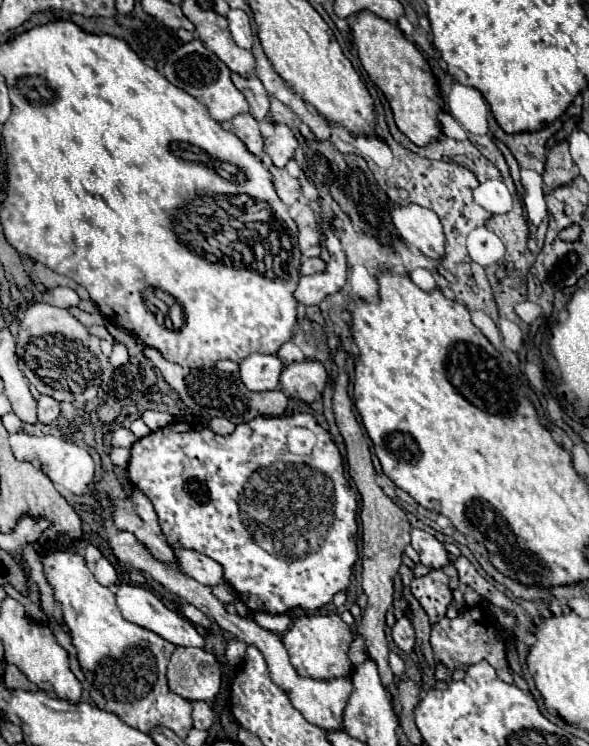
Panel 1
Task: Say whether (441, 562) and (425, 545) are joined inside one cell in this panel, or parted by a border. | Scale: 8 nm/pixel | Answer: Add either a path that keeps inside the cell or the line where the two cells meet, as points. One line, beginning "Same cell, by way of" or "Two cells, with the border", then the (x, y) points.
Same cell, by way of (436, 551)

